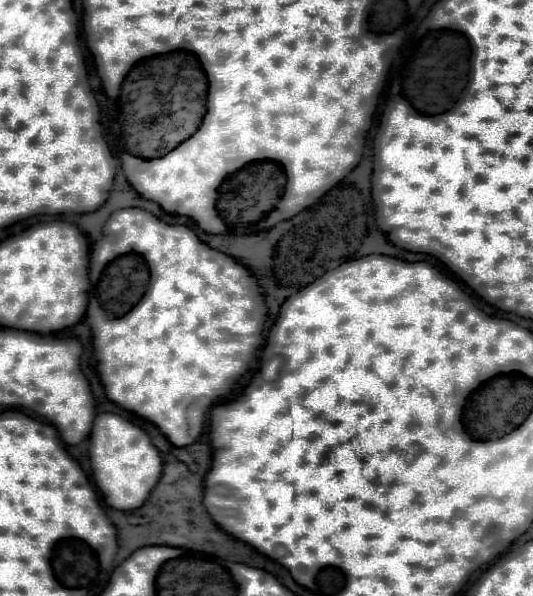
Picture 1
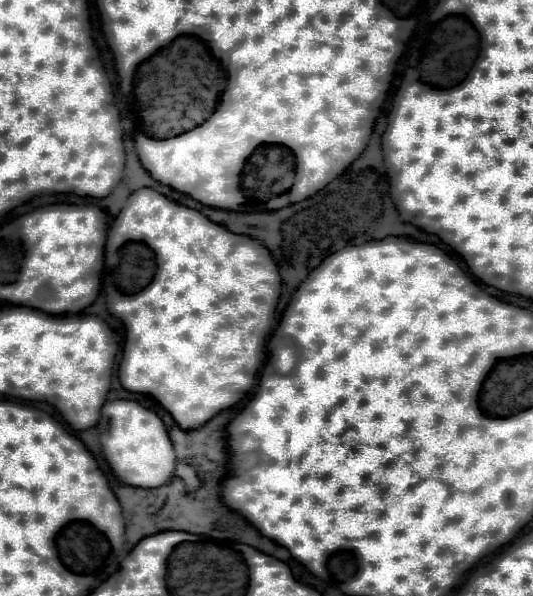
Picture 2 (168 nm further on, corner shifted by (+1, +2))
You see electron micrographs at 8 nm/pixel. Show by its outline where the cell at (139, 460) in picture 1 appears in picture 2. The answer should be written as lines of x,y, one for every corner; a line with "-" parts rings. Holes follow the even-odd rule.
133,399
109,401
101,409
101,421
97,427
101,429
99,443
103,455
111,465
113,473
123,483
151,489
151,487
161,487
173,475
177,463
175,449
169,439
165,423
155,411
143,407
139,401

